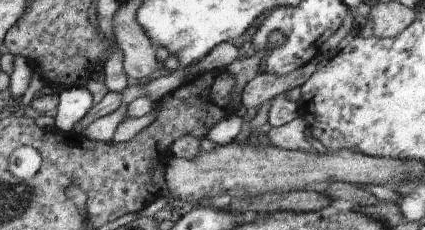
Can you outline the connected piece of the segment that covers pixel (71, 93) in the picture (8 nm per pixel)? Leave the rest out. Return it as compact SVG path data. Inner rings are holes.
M69 87L58 94L55 108L53 126L59 131L72 131L90 109L89 94L79 87Z

